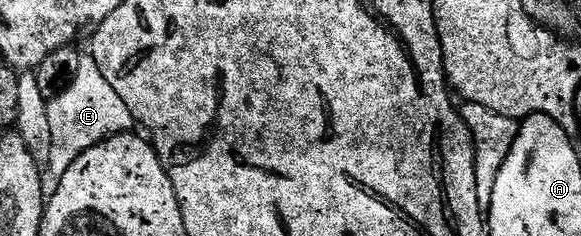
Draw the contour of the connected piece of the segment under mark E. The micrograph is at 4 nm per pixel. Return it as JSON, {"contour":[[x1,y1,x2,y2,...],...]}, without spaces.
{"contour":[[90,55,80,56,77,75,71,80,69,88,49,102,47,114,52,135,49,167,55,179,63,177,71,164,82,153,89,151,89,147,114,137,116,133,126,133,133,125,129,107,125,107,125,99,121,99,121,95,109,87,109,79,101,75,95,58]]}

